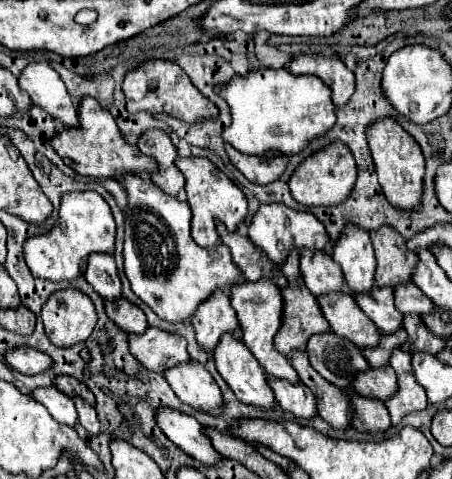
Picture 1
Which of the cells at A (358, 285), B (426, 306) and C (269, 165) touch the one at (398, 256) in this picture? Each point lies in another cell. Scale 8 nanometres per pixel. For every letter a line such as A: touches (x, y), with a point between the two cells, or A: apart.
A: touches (374, 257)
B: touches (402, 284)
C: apart

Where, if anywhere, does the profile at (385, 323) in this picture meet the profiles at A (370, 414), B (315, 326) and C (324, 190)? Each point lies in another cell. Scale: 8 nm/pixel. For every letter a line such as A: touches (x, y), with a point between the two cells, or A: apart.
A: apart
B: apart
C: apart

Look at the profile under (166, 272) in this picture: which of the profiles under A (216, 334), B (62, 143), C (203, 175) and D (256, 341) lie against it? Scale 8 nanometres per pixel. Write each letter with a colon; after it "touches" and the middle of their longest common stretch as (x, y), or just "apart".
A: touches (206, 300)
B: touches (136, 173)
C: touches (191, 233)
D: touches (235, 284)

